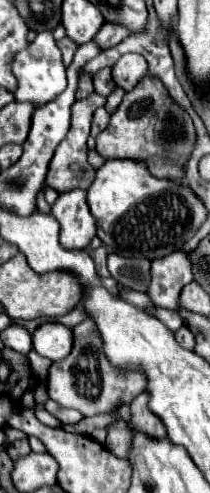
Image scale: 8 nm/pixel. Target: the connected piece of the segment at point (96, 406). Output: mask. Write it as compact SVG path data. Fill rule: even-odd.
M93 319L81 321L73 329L73 351L67 359L53 363L49 369L49 387L47 393L61 407L71 407L81 411L85 417L107 413L117 403L131 403L139 393L145 391L145 375L141 371L113 371L109 359L105 359L105 351L101 347L101 335L97 335L97 327L93 327Z

